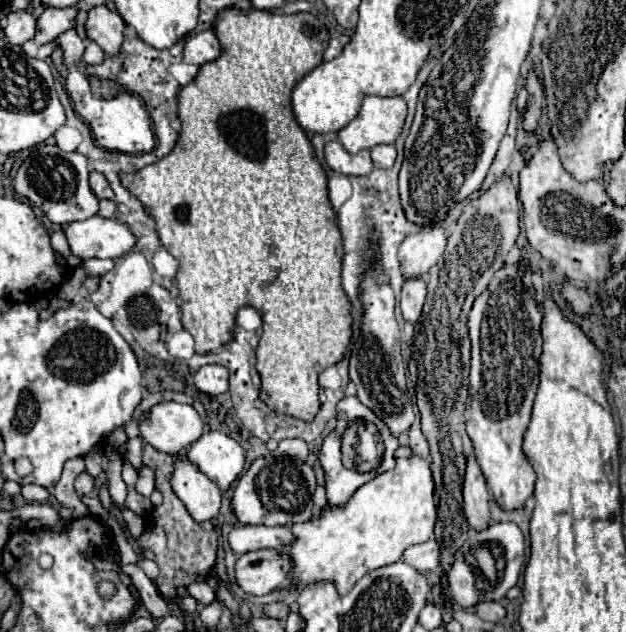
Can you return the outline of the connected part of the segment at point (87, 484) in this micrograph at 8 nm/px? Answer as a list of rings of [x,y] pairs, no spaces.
[[[85,470],[85,472],[81,472],[81,474],[77,476],[77,480],[75,480],[75,490],[77,490],[79,494],[89,496],[89,494],[95,490],[95,484],[97,484],[97,478],[93,478],[93,476]]]

